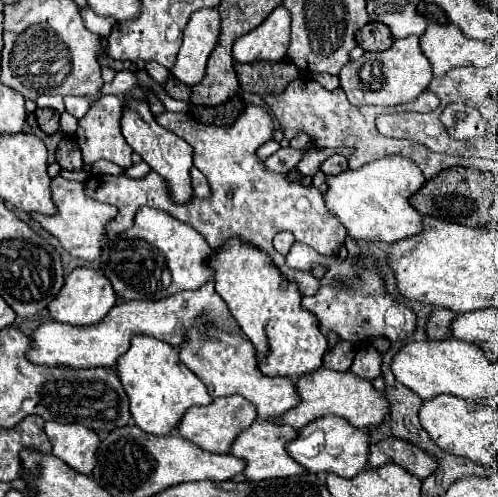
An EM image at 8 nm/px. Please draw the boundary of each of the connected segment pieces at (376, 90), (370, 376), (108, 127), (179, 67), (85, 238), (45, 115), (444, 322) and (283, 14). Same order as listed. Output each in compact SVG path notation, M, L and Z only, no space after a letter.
M416 36L394 40L384 52L364 52L362 58L350 60L338 74L340 88L346 92L348 100L356 106L376 104L376 106L396 106L414 100L422 94L432 80L430 60L422 54Z
M366 346L366 348L358 350L358 354L350 366L350 372L362 380L374 380L380 376L380 362L382 362L380 354L372 346Z
M102 96L98 98L90 110L86 112L84 118L78 120L78 130L76 130L76 142L82 150L82 160L84 164L94 164L96 160L104 158L104 160L110 160L122 168L130 166L132 160L130 160L130 154L132 154L132 148L126 144L124 136L122 136L122 128L120 128L120 120L122 120L122 112L124 112L124 102L120 96Z
M216 8L196 10L186 28L184 42L178 52L178 60L170 70L180 82L196 86L202 82L206 72L206 62L216 48L220 38L220 14Z
M60 174L56 178L52 178L50 184L52 190L52 200L56 206L56 214L54 216L44 216L44 214L30 214L46 232L50 232L52 236L56 236L62 244L62 248L74 256L74 258L82 258L82 260L94 260L100 254L100 242L104 238L104 226L110 218L114 218L116 208L112 208L110 204L102 204L96 202L92 198L88 198L84 194L84 184L82 182L72 182L62 178Z
M38 108L36 112L36 120L40 124L40 130L46 134L56 134L60 130L60 114L52 108Z
M434 308L430 312L428 318L428 326L426 326L426 336L428 340L442 340L450 336L450 324L454 320L456 314L452 314L452 310L446 308Z
M284 6L274 8L268 18L252 32L234 40L232 58L236 62L282 60L290 38L290 12Z

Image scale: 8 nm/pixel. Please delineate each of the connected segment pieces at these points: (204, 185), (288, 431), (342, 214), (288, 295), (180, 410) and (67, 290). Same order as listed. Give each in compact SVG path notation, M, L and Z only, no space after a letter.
M192 168L192 170L190 170L190 174L192 174L192 188L194 188L194 196L196 196L196 198L210 198L212 188L210 188L208 180L204 178L204 174L202 174L198 168Z
M256 420L248 430L240 432L236 436L228 454L244 460L246 468L244 468L242 474L244 474L246 480L268 480L268 478L296 476L296 474L302 474L304 468L298 466L298 462L294 462L286 452L286 442L296 438L296 434L298 432L294 428L276 426L272 420Z
M386 156L376 162L370 162L358 170L346 170L336 176L326 176L326 194L324 194L324 204L332 216L340 220L340 224L348 230L348 236L352 240L370 240L370 242L396 242L408 236L414 236L422 230L422 218L420 214L410 206L408 198L424 184L424 176L420 168L410 162L408 158L402 156Z
M240 236L228 238L208 262L214 272L216 292L256 350L258 370L266 376L296 378L322 366L328 340L320 330L318 318L302 308L298 284L286 280L280 268L272 264L272 258L264 250L244 242Z
M136 334L132 338L130 350L118 360L116 370L130 398L130 414L136 426L146 432L170 434L178 426L186 408L212 402L212 396L206 392L204 382L180 362L178 348L168 346L158 338Z
M76 268L66 276L62 290L48 304L48 312L56 322L70 324L70 326L90 326L100 322L114 304L116 304L116 294L104 274L92 268Z

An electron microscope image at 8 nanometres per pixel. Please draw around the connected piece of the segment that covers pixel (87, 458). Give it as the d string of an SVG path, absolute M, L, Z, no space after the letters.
M46 422L44 432L50 438L52 454L64 460L72 470L90 474L96 466L96 448L100 444L94 430L80 424Z

